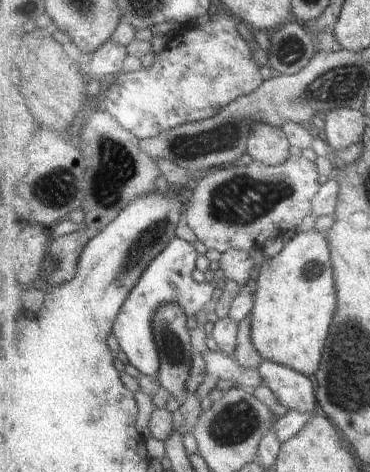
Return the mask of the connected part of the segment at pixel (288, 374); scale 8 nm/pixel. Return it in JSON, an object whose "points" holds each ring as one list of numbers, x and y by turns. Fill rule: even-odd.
{"points":[[264,360,259,370,265,384,289,410,314,414,320,410,314,377,275,361]]}

